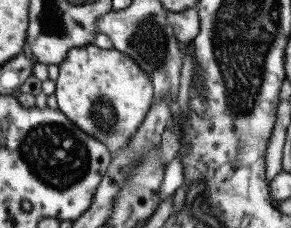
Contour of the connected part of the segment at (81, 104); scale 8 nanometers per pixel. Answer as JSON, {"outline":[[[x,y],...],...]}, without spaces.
{"outline":[[[93,44],[70,48],[65,60],[58,64],[58,76],[54,80],[53,96],[59,109],[77,128],[102,142],[111,155],[126,146],[128,138],[149,110],[153,97],[153,85],[150,78],[139,68],[135,61],[117,50],[103,50]]]}

